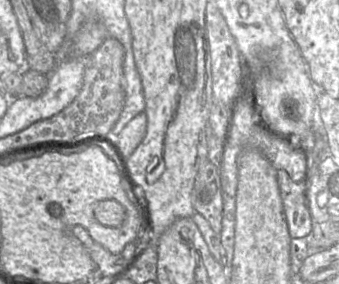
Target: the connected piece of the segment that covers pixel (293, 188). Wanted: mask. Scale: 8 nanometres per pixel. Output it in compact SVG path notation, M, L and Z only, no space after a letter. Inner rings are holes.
M277 170L277 181L290 237L307 237L314 223L307 205L307 180L295 182L285 170Z

